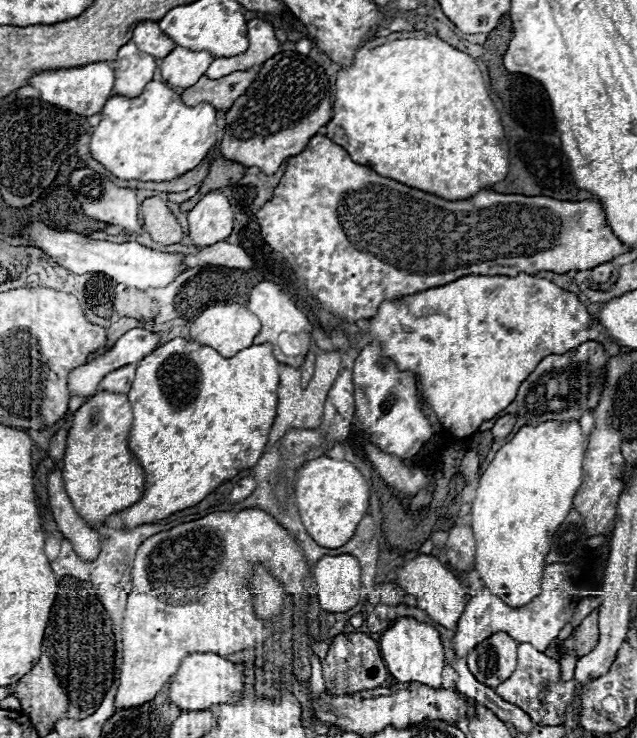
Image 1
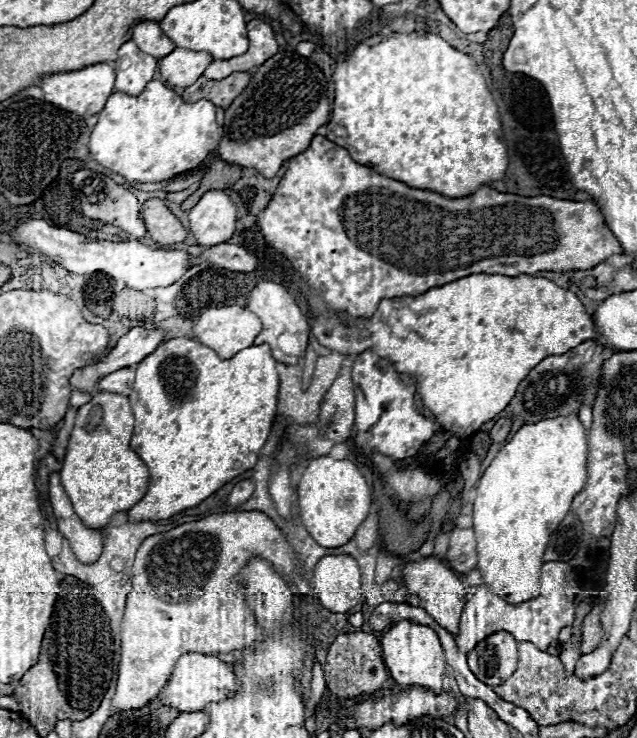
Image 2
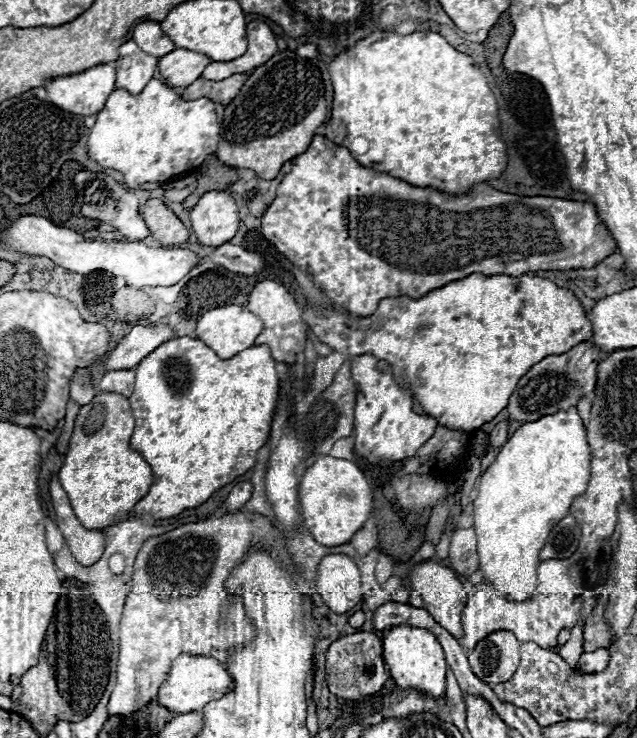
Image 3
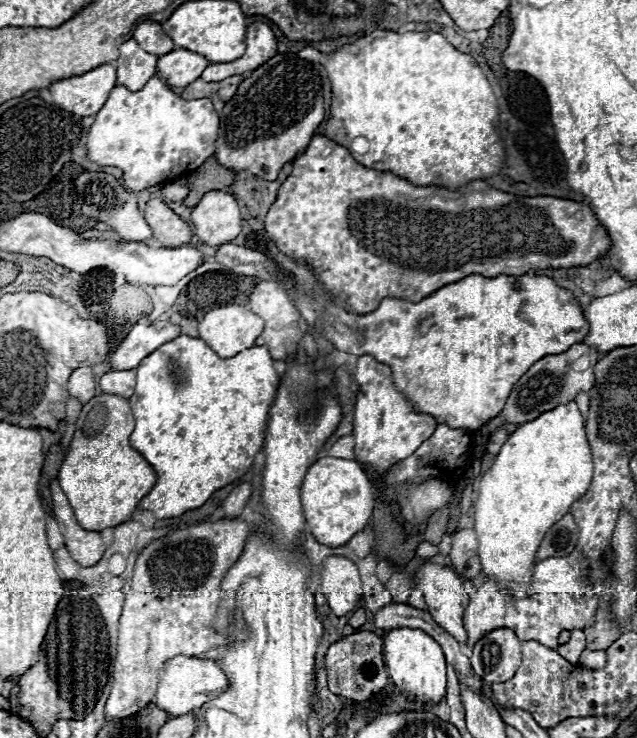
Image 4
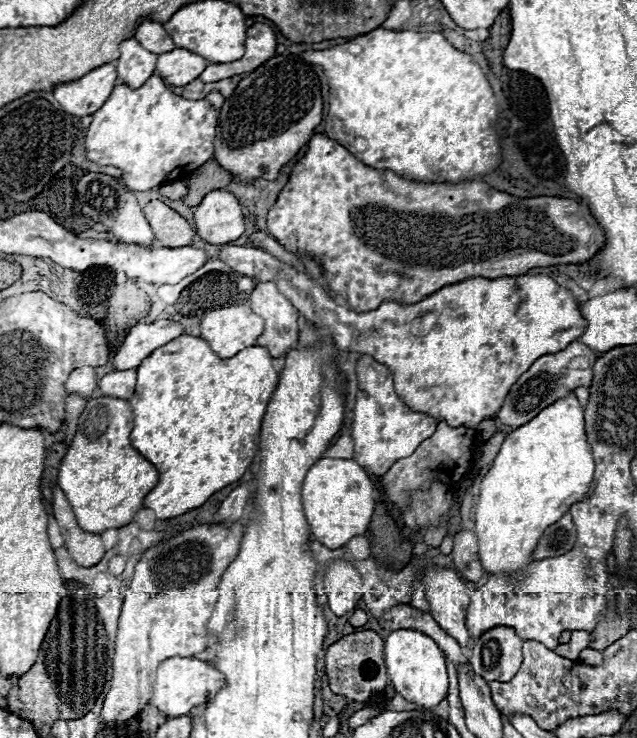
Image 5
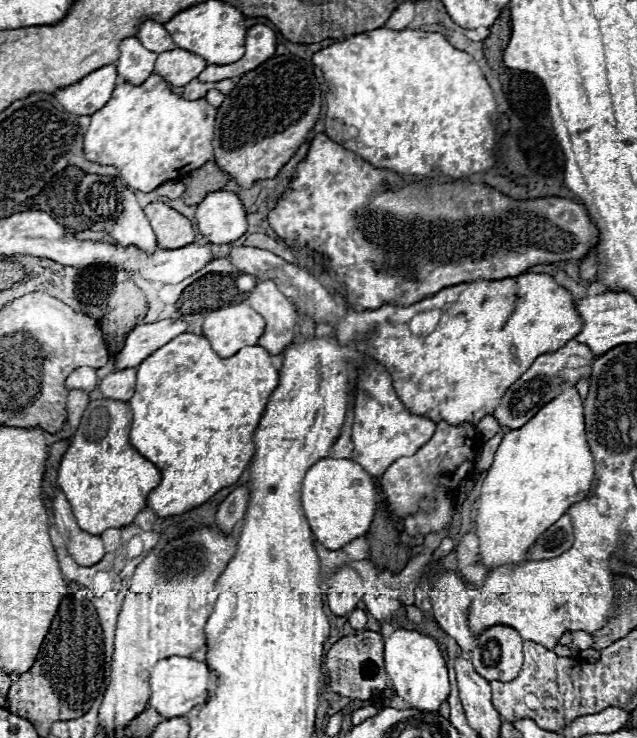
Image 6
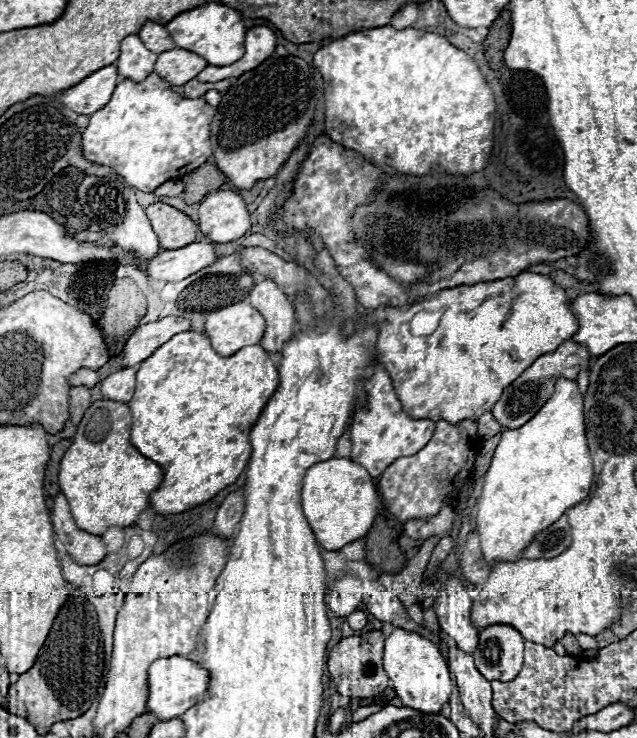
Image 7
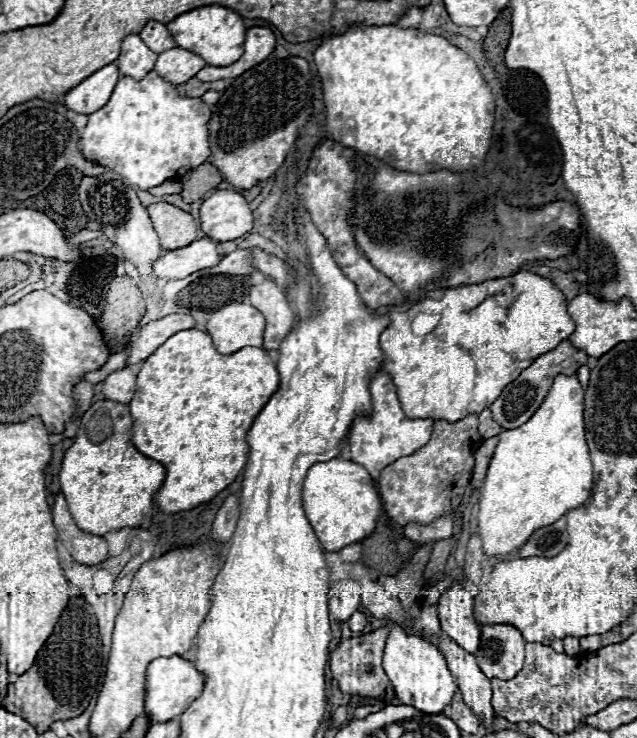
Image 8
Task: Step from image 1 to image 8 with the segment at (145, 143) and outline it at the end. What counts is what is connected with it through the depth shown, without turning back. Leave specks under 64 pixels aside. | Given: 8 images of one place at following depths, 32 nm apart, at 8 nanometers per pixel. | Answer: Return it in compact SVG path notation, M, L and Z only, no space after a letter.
M150 72L144 80L132 80L128 76L120 78L116 84L112 98L106 102L104 108L92 112L88 116L88 126L82 130L82 152L88 160L108 166L120 176L128 180L128 184L138 186L140 190L150 190L160 186L170 178L180 178L188 170L198 168L210 158L210 144L208 144L208 122L212 116L212 108L204 104L202 98L184 98L178 90L162 80L156 72Z

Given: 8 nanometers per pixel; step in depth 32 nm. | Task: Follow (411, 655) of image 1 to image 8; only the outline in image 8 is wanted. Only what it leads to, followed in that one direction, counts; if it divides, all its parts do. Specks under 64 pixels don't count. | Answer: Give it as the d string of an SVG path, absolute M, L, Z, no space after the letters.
M396 624L392 626L392 632L386 640L384 670L392 682L396 698L402 704L412 706L424 714L440 714L444 710L444 706L448 706L452 702L452 696L458 688L454 678L450 676L450 670L446 666L444 656L440 654L440 650L416 634L406 634Z

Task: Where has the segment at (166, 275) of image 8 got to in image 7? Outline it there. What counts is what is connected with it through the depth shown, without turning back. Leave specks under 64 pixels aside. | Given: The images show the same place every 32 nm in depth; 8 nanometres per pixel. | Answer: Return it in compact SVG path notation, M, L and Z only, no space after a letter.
M202 240L178 250L160 250L146 262L144 274L154 282L180 282L190 274L206 268L206 264L214 264L216 260L214 244Z

